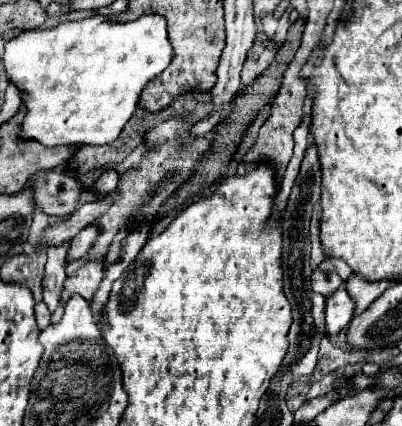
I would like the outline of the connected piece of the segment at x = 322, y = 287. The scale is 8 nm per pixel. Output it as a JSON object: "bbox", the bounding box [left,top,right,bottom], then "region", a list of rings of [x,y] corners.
{"bbox":[311,268,343,296],"region":[[[315,268],[313,270],[313,276],[311,276],[311,288],[323,296],[329,296],[333,294],[339,286],[343,284],[343,280],[339,278],[337,272],[329,272],[325,274],[321,268]]]}

